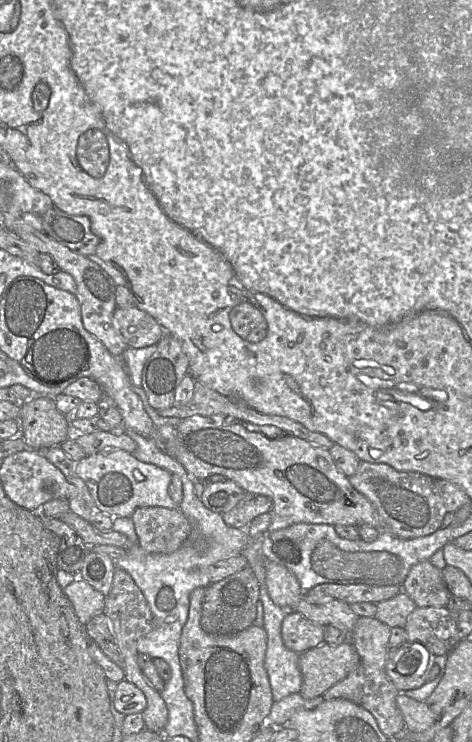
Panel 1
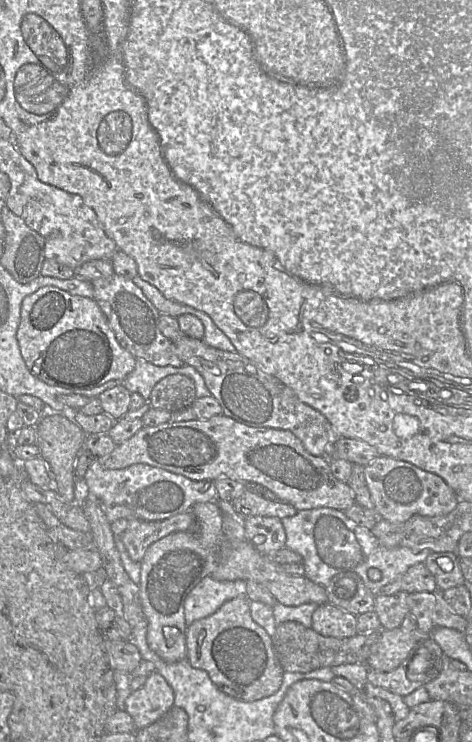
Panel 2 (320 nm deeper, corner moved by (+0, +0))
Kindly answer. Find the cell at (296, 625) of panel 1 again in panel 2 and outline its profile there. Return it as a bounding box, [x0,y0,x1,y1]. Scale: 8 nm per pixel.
[311,603,358,637]

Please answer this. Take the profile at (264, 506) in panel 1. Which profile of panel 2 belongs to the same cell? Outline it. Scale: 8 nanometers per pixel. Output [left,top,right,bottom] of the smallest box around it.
[232,490,298,520]

